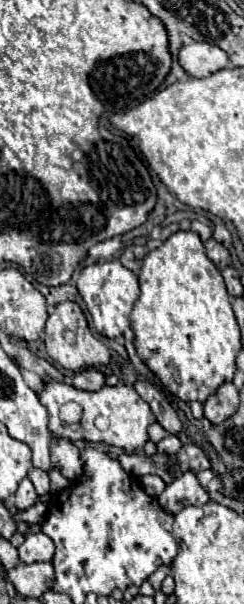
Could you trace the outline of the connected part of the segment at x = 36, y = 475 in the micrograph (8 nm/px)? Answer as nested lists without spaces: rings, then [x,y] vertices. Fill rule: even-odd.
[[[31,468],[27,476],[29,476],[29,480],[33,482],[33,486],[35,486],[35,490],[37,490],[39,496],[45,496],[45,494],[49,492],[49,476],[47,476],[45,470]]]

